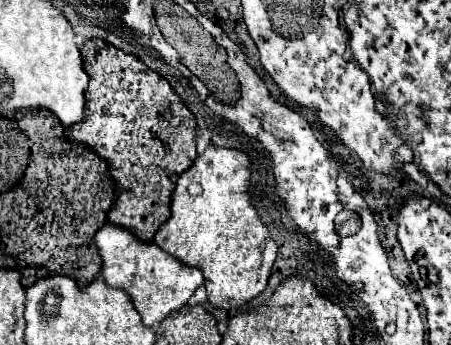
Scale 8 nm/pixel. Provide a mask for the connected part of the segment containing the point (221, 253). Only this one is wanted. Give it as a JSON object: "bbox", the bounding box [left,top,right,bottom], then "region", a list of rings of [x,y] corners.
{"bbox":[155,146,277,310],"region":[[[209,146],[203,156],[197,156],[193,166],[183,172],[177,180],[173,198],[171,198],[171,216],[169,220],[157,230],[155,244],[169,252],[171,256],[179,258],[191,268],[199,268],[205,276],[207,288],[207,302],[213,308],[221,310],[239,310],[251,300],[255,300],[267,286],[271,266],[277,258],[277,244],[269,236],[269,230],[257,216],[255,208],[249,202],[247,186],[249,186],[249,158],[237,150],[225,150]]]}

